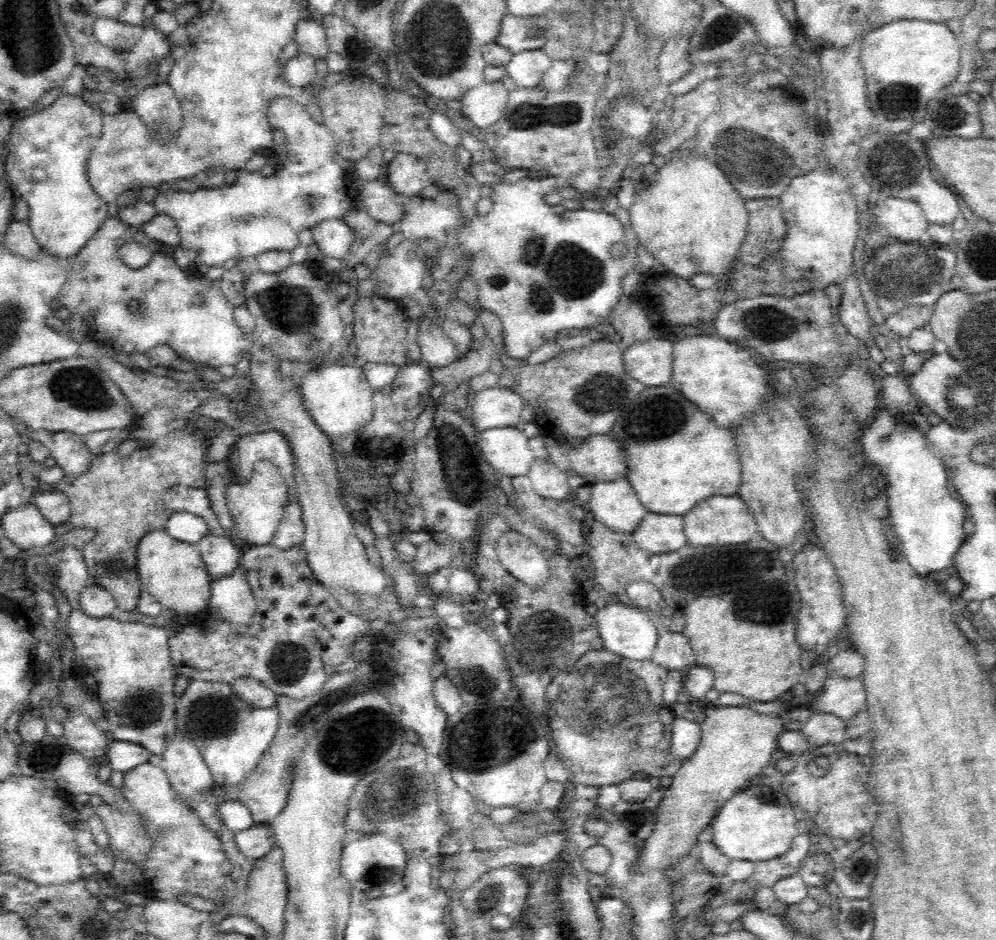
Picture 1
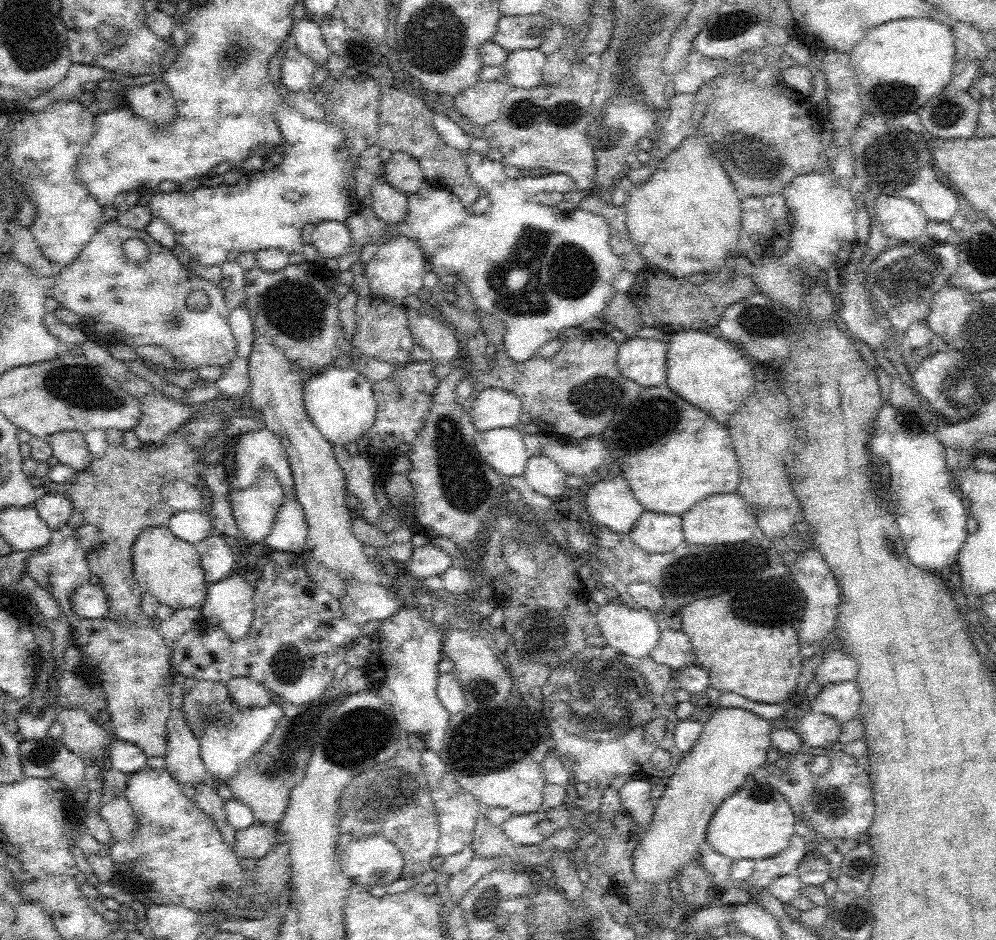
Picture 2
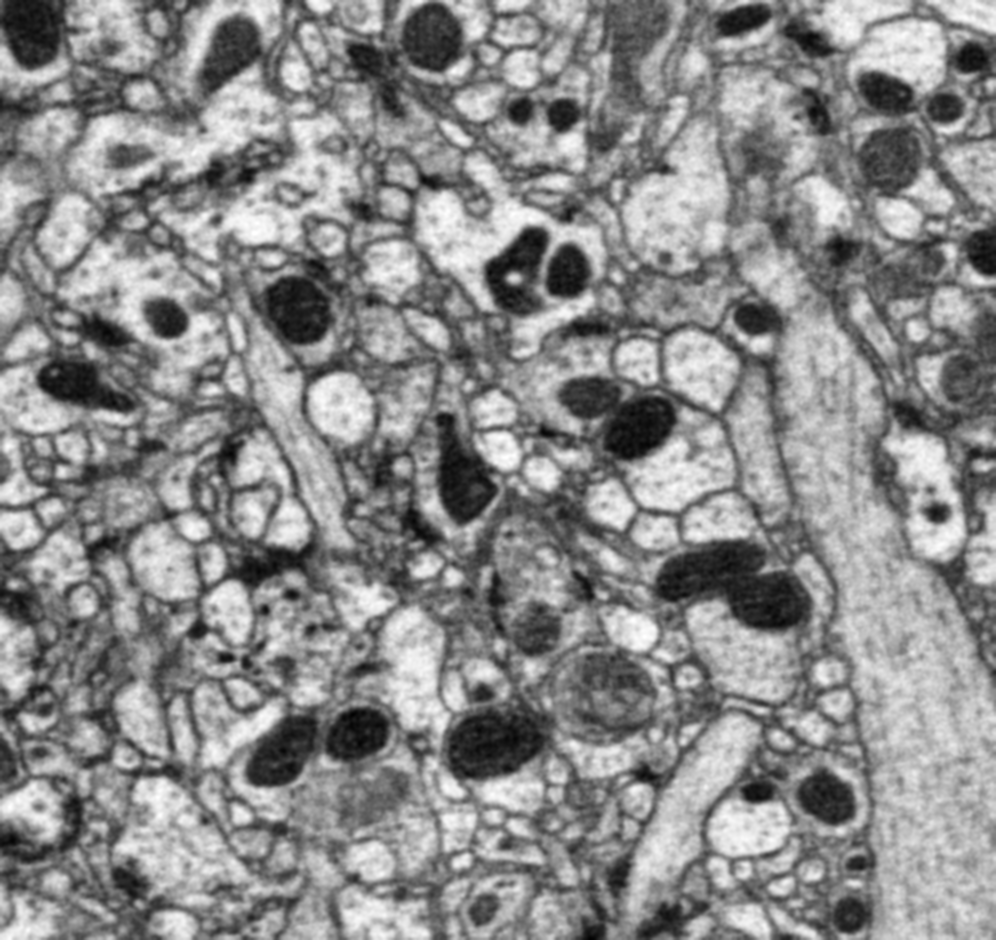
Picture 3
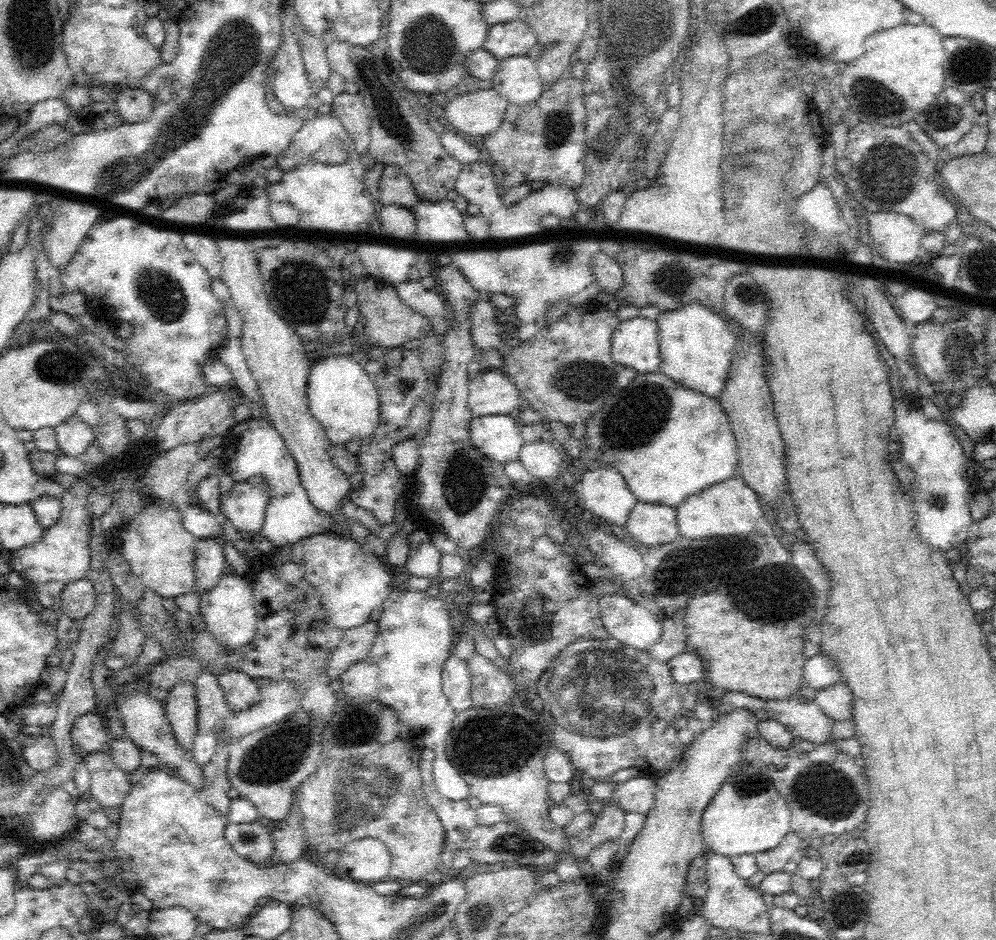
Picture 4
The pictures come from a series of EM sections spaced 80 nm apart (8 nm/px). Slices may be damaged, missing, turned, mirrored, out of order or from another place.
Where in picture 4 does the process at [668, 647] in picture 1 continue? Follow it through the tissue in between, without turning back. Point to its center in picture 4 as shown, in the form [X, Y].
[673, 640]

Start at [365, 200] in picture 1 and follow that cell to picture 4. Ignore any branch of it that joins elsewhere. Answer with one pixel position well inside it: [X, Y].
[399, 225]

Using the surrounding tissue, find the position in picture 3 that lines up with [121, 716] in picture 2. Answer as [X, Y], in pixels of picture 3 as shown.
[121, 716]

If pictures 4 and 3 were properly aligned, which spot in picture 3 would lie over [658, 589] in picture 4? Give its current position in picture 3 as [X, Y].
[657, 595]

